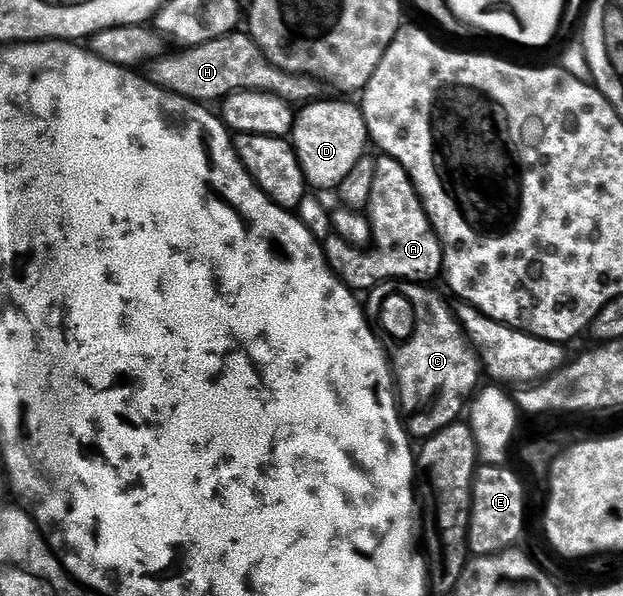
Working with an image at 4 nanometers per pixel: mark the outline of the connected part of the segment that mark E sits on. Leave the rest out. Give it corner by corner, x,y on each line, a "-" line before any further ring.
479,465
474,472
474,492
470,500
470,533
468,550
471,555
498,554
519,545
518,537
526,526
526,490
522,482
506,470
505,465

